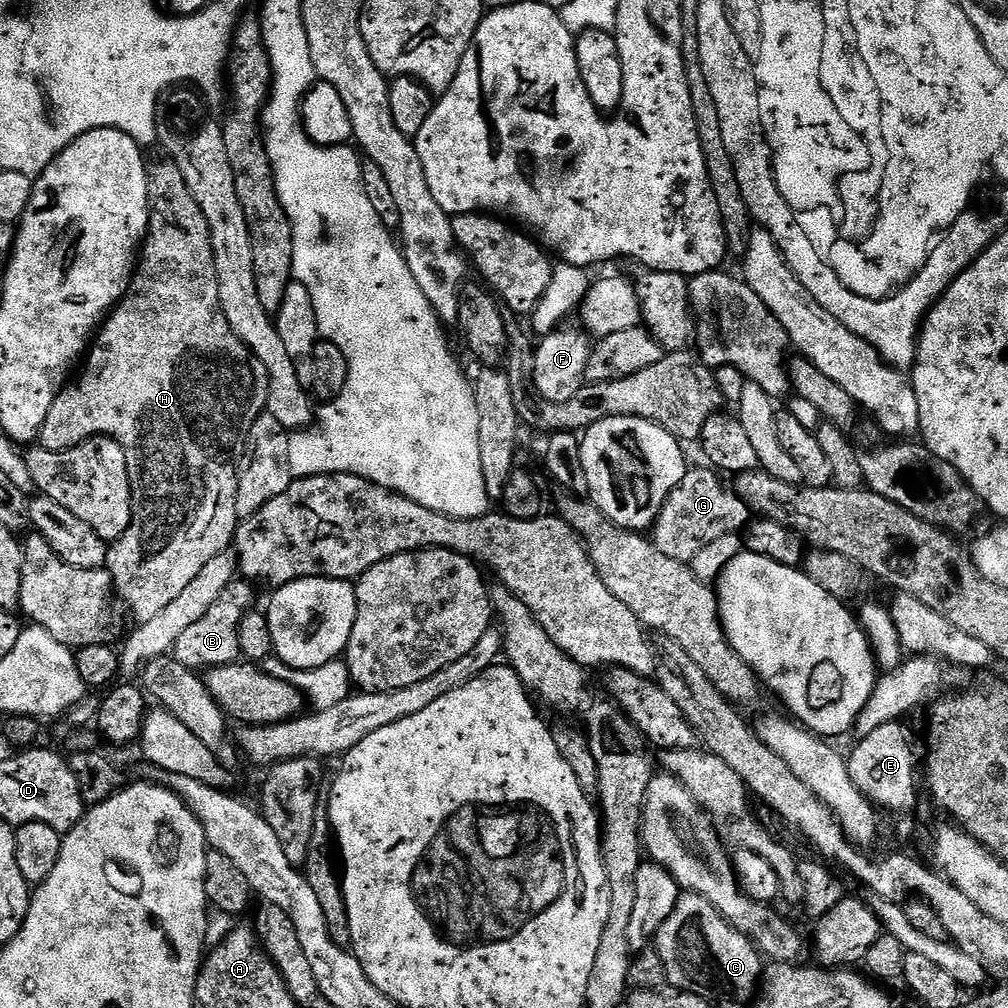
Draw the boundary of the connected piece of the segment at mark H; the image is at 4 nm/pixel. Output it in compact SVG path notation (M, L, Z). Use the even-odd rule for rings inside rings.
M163 158L164 160L151 161L148 164L148 234L144 238L142 245L142 255L139 257L136 270L132 274L132 282L128 285L128 292L120 299L119 304L108 313L106 319L99 325L98 331L95 333L94 339L90 344L90 351L87 353L86 361L88 365L84 368L84 373L80 376L80 381L77 384L69 383L67 386L60 389L60 393L54 398L54 406L50 406L50 414L46 414L46 422L40 428L39 439L46 442L46 447L55 452L61 452L64 448L70 448L73 444L81 444L83 440L89 440L92 436L114 436L117 438L125 438L127 440L128 450L128 473L132 479L132 521L130 526L124 533L120 535L119 540L115 541L114 546L109 547L108 563L106 565L107 571L112 574L112 587L115 595L121 596L126 603L132 607L132 612L137 617L137 621L145 622L150 618L154 618L154 614L158 614L162 610L166 610L166 606L170 606L170 602L174 602L174 598L178 598L178 594L182 594L182 590L186 590L186 586L190 586L190 582L194 582L198 578L198 574L202 574L202 568L206 566L206 562L210 562L210 558L215 556L223 556L233 547L236 538L236 526L238 517L236 515L236 477L238 475L238 459L236 455L241 455L242 449L245 447L248 439L248 432L254 426L254 422L261 416L268 407L268 387L270 386L270 378L266 366L261 360L248 349L239 338L232 333L232 328L226 322L223 312L216 310L220 307L220 299L218 298L218 274L214 266L214 250L210 242L210 230L206 222L206 214L202 214L202 210L198 206L198 202L194 198L194 194L190 194L190 186L186 186L186 178L182 178L182 170L178 170L178 166L170 158Z

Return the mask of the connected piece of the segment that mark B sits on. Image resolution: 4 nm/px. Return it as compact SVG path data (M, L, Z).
M233 582L226 590L222 590L218 602L214 602L214 606L210 606L197 621L187 626L179 635L170 653L172 659L182 662L182 666L193 670L207 670L237 663L242 656L240 620L244 617L244 613L253 607L252 588L253 585L248 582Z

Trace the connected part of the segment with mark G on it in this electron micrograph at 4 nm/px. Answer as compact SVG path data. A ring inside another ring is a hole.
M708 466L703 467L689 467L688 472L682 478L682 482L678 482L676 489L666 498L654 525L656 548L662 550L662 554L675 560L691 562L703 548L710 546L710 542L714 542L715 539L722 538L731 532L739 533L741 528L747 525L754 516L753 509L740 497L740 493L736 491L735 487L728 485L727 488L724 485L725 477L719 471Z

